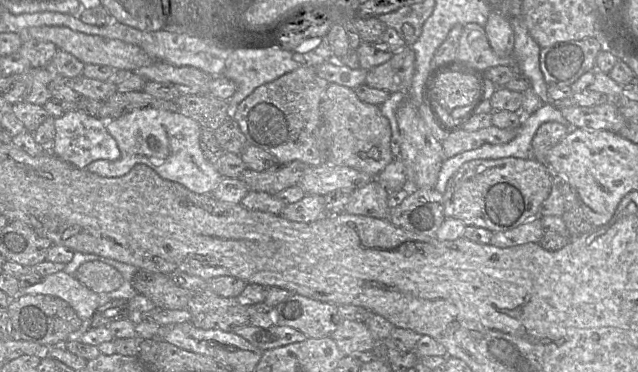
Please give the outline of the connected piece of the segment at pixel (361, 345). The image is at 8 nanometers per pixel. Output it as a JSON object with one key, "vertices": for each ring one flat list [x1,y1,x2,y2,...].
{"vertices":[[343,320,330,336,344,356,371,351,375,342,366,323,360,321]]}

